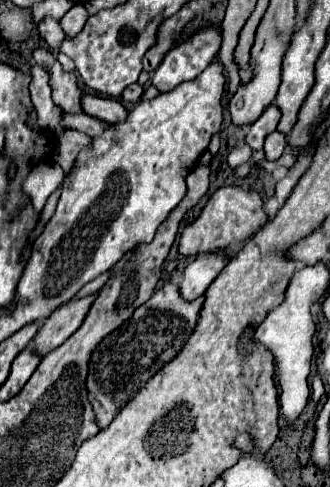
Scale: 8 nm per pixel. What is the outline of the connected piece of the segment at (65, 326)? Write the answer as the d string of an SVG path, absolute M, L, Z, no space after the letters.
M96 294L58 306L46 318L44 326L36 332L36 336L32 340L32 350L40 356L46 356L54 348L58 348L62 342L66 342L80 328L84 316L88 314L88 308L94 302L94 298L96 298Z

